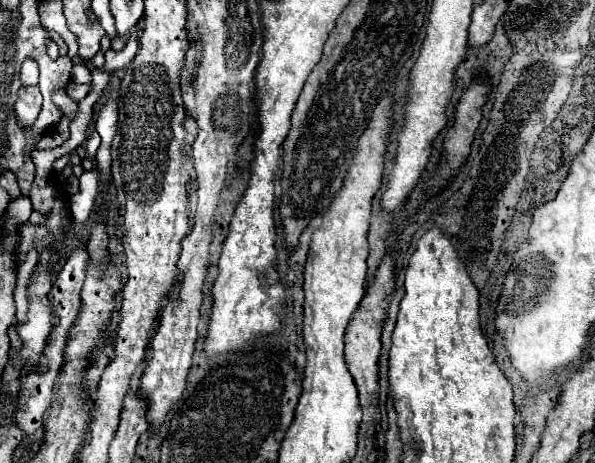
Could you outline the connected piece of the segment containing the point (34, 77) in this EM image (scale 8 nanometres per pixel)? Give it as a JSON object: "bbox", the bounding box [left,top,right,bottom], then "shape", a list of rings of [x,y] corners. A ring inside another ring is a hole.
{"bbox":[19,58,39,86],"shape":[[[25,58],[21,72],[19,72],[19,80],[23,86],[35,86],[39,80],[39,68],[37,62],[33,58]]]}

